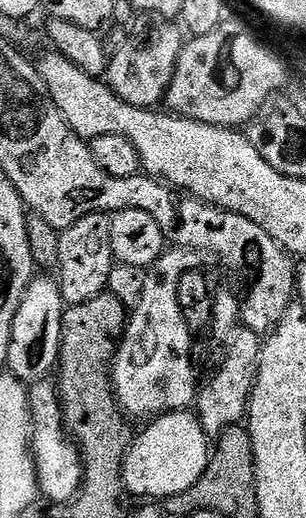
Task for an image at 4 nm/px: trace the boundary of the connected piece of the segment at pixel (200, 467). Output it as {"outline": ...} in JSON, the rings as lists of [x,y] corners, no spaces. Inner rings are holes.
{"outline":[[[177,411],[164,413],[155,418],[136,438],[132,446],[125,448],[120,462],[120,484],[125,490],[128,489],[136,497],[172,497],[179,498],[190,487],[197,485],[200,477],[208,469],[210,460],[210,448],[208,449],[209,434],[204,432],[200,425],[197,414],[192,411]]]}

